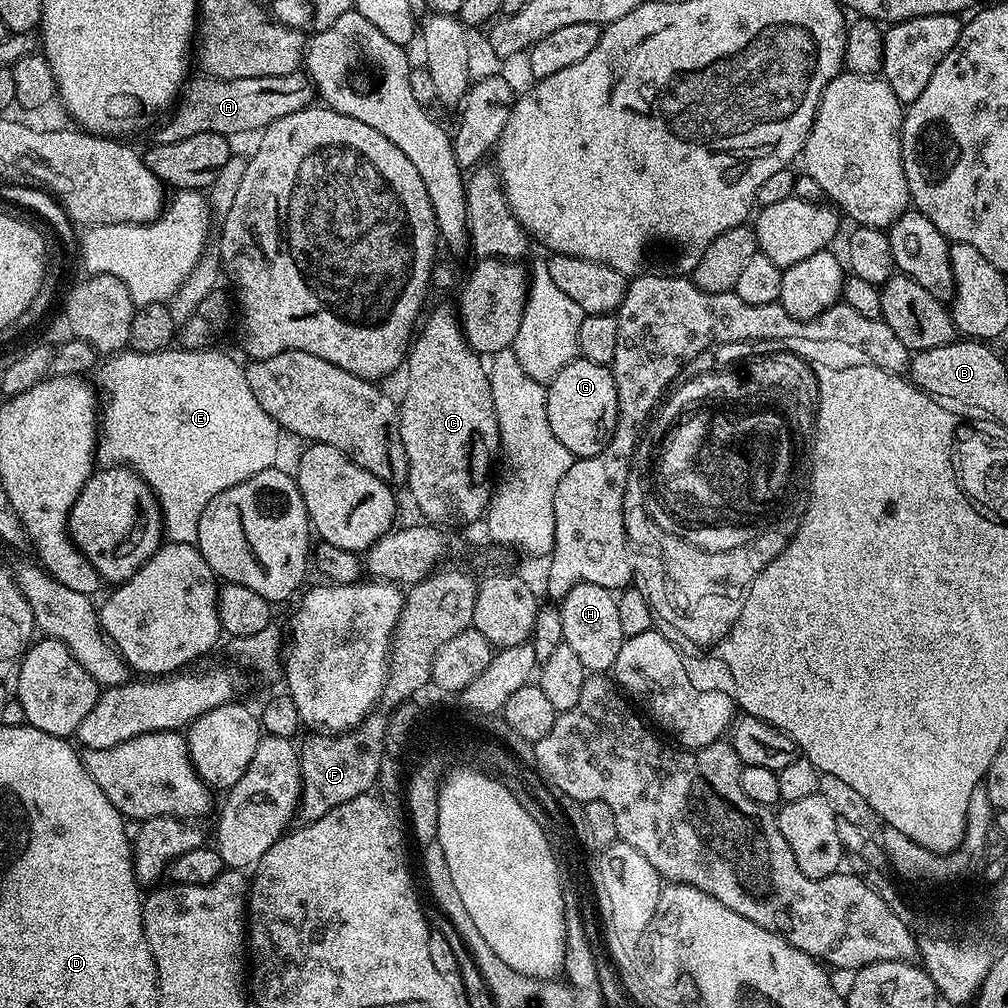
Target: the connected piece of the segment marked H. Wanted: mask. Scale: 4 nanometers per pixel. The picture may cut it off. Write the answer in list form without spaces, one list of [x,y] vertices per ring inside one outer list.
[[[579,584],[564,595],[558,607],[562,614],[564,643],[574,649],[574,654],[578,654],[585,670],[592,674],[604,674],[615,669],[618,650],[622,650],[625,637],[618,623],[618,606],[613,589]]]

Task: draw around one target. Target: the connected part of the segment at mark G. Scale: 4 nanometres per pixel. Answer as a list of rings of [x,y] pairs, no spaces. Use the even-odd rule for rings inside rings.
[[[579,358],[571,360],[547,385],[547,390],[546,418],[550,418],[550,430],[554,430],[558,442],[562,442],[566,450],[570,450],[573,458],[593,456],[602,451],[614,434],[618,418],[618,390],[614,386],[611,367]]]

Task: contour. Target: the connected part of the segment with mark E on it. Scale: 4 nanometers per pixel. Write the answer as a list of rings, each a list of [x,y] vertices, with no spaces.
[[[181,346],[160,352],[124,350],[113,355],[109,364],[101,363],[95,373],[95,383],[102,393],[97,461],[104,466],[132,468],[146,481],[160,504],[165,537],[173,544],[195,544],[198,521],[210,501],[218,498],[222,490],[230,490],[230,486],[238,486],[238,482],[273,467],[280,452],[282,429],[254,398],[250,382],[246,382],[245,365],[224,352],[212,351]]]

